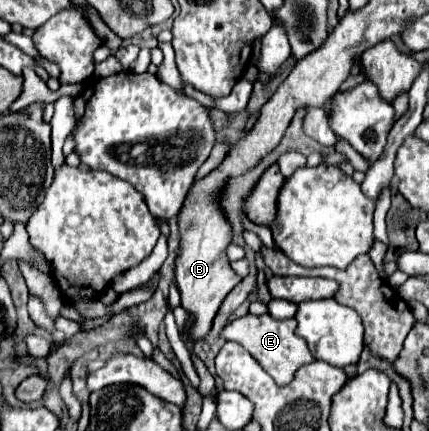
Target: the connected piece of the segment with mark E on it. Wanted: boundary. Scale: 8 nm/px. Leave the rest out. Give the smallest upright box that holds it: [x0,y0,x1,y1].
[221,314,315,386]

